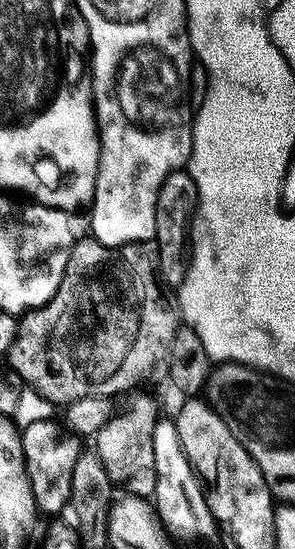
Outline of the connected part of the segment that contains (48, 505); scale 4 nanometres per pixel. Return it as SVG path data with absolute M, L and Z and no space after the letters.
M55 418L46 421L34 421L34 425L23 428L24 464L28 470L28 480L32 483L32 492L36 505L48 517L56 517L60 510L69 506L72 498L70 483L74 477L74 467L82 450L81 436L73 433L63 422L56 423Z

